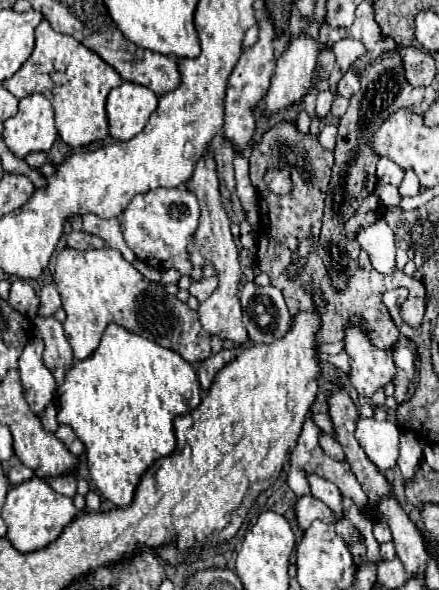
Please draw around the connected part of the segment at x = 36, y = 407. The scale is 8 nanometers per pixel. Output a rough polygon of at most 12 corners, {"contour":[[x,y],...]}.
{"contour":[[36,336],[20,354],[24,396],[36,414],[56,392]]}

